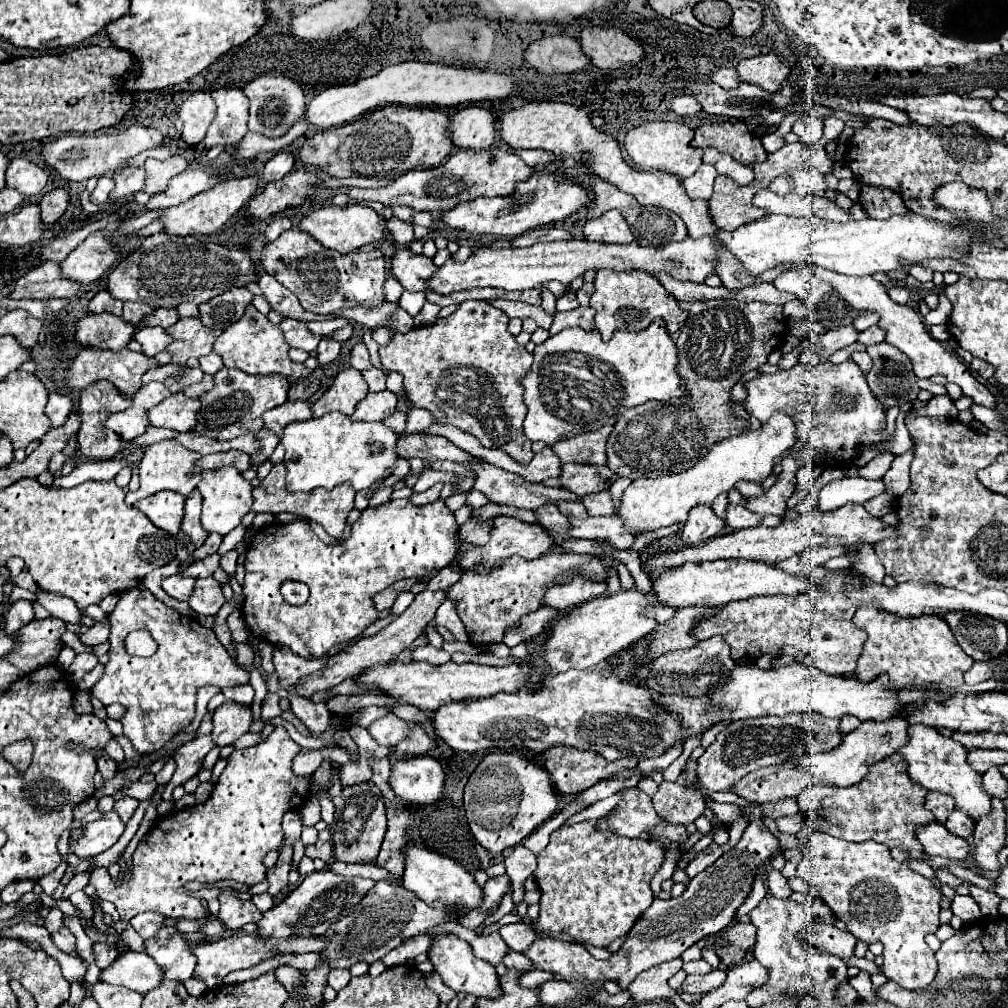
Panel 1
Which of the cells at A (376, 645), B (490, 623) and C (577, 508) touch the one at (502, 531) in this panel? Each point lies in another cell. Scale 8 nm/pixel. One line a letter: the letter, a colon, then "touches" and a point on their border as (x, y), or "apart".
A: touches (455, 568)
B: touches (504, 562)
C: apart

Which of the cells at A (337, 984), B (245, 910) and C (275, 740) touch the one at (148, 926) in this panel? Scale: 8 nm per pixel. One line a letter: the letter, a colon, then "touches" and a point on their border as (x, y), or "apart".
A: apart
B: apart
C: touches (148, 911)

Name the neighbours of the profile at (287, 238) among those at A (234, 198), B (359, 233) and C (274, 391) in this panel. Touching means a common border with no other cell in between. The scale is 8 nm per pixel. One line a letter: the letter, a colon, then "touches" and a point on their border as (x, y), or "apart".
A: apart
B: touches (322, 244)
C: apart

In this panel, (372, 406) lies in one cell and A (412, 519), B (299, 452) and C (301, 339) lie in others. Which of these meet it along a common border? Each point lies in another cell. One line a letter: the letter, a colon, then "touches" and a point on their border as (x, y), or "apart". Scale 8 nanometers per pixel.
A: apart
B: touches (363, 420)
C: apart

